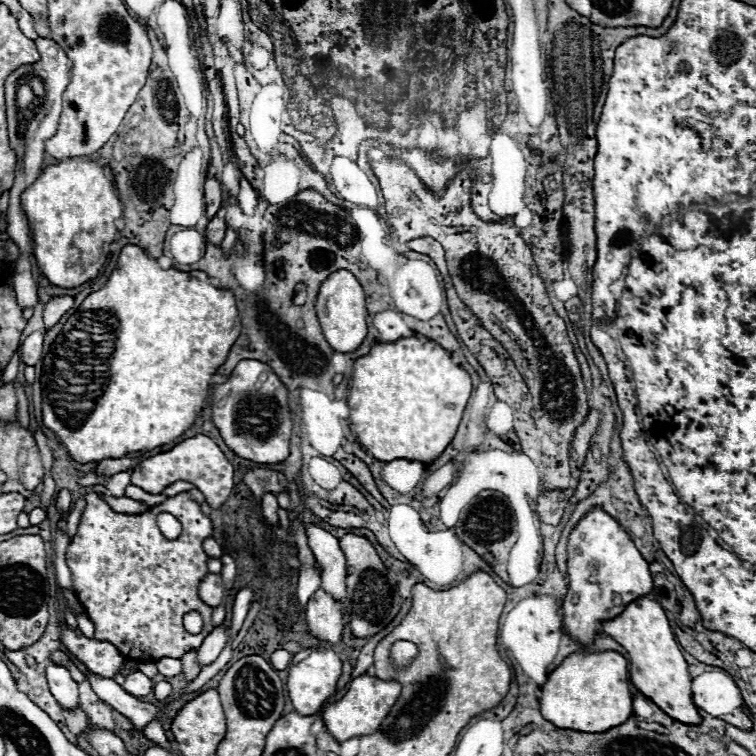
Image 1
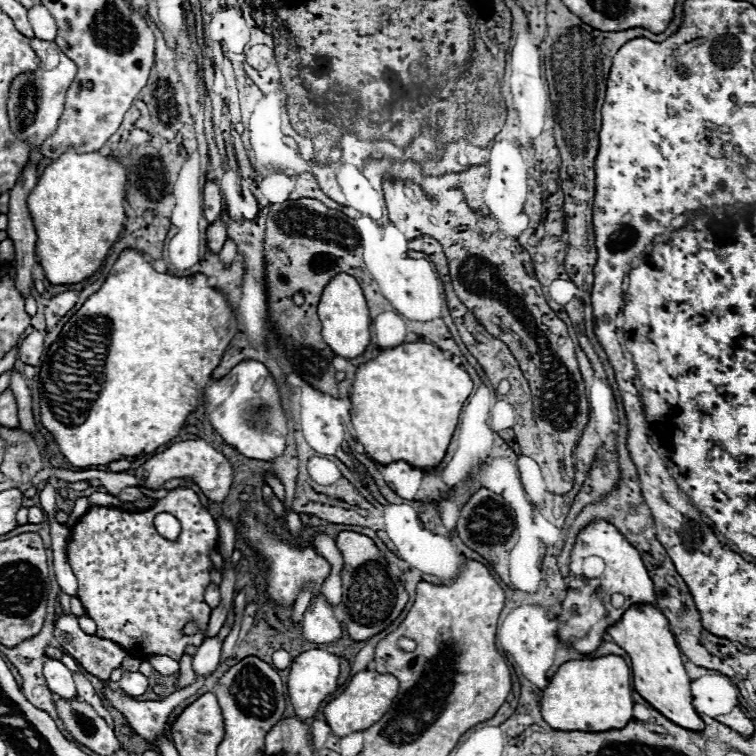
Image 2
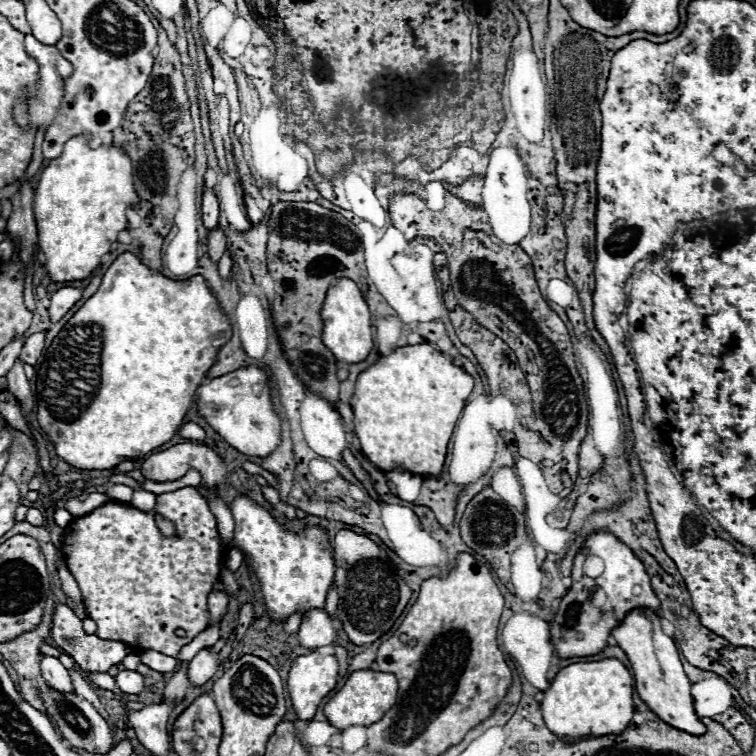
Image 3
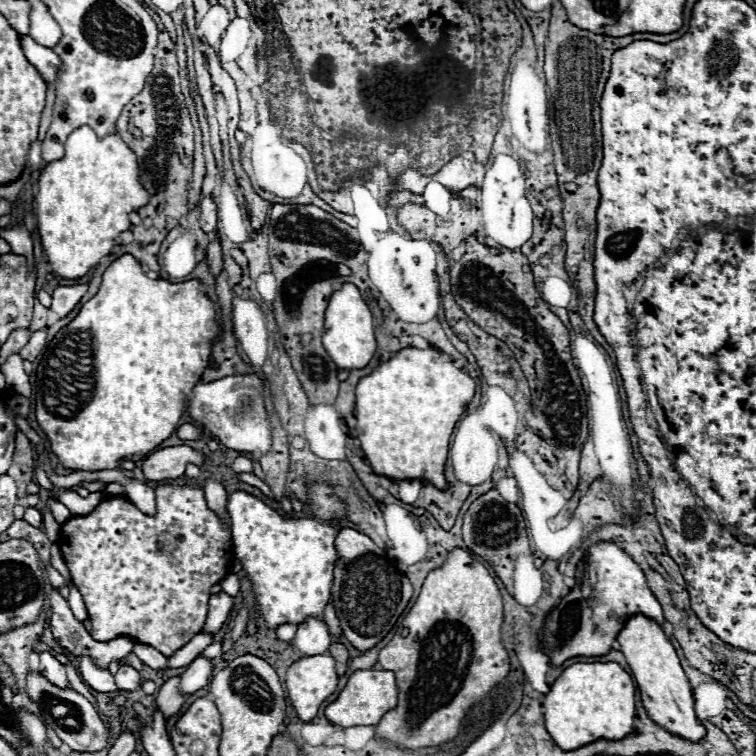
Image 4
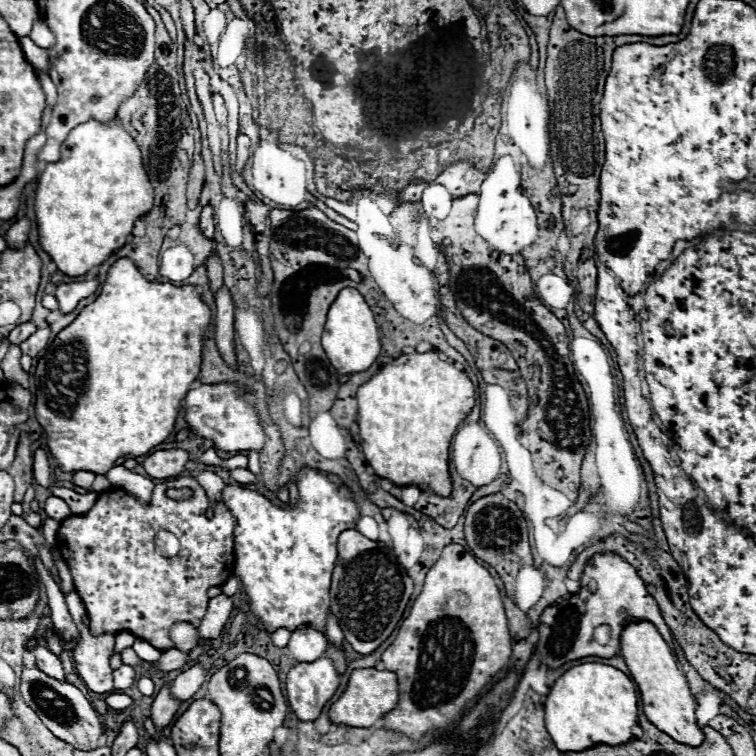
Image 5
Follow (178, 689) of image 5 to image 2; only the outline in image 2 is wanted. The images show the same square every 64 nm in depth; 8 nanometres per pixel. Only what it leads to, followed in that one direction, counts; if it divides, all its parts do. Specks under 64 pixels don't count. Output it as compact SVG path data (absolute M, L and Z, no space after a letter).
M214 636L214 638L206 638L204 644L202 644L200 648L196 648L192 666L194 666L194 670L196 670L198 676L212 674L212 672L218 668L220 648L222 648L222 642L220 642L218 636Z

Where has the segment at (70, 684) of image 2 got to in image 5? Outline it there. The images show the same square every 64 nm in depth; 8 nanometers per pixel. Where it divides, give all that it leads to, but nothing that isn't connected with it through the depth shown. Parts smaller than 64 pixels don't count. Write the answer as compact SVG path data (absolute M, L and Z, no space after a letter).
M36 646L32 648L32 652L36 654L36 664L38 668L44 672L44 674L50 674L50 678L58 678L60 682L64 682L64 668L62 668L62 662L56 654L52 654L48 648L44 646Z

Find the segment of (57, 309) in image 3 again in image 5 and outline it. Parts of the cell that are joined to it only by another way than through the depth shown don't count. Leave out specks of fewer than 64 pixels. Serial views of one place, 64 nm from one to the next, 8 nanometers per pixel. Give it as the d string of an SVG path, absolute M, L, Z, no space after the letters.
M96 278L86 280L86 282L72 282L72 284L58 286L56 294L54 294L56 300L58 300L58 310L62 314L70 314L82 298L90 296L96 290L96 286L98 286Z

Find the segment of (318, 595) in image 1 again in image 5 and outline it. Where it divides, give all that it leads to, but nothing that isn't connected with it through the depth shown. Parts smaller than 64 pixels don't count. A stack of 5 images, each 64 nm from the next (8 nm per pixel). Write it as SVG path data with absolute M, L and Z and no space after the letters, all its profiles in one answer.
M300 626L292 632L292 638L288 642L288 652L298 662L312 662L320 656L324 656L328 648L328 638L324 632L316 630L314 626Z

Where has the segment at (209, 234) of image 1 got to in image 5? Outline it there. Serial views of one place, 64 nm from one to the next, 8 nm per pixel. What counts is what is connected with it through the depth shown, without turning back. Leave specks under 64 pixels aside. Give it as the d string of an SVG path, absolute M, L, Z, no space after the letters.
M212 252L212 256L206 260L206 268L208 268L208 278L210 278L210 288L212 292L218 292L218 288L224 282L222 282L222 262L216 252Z

